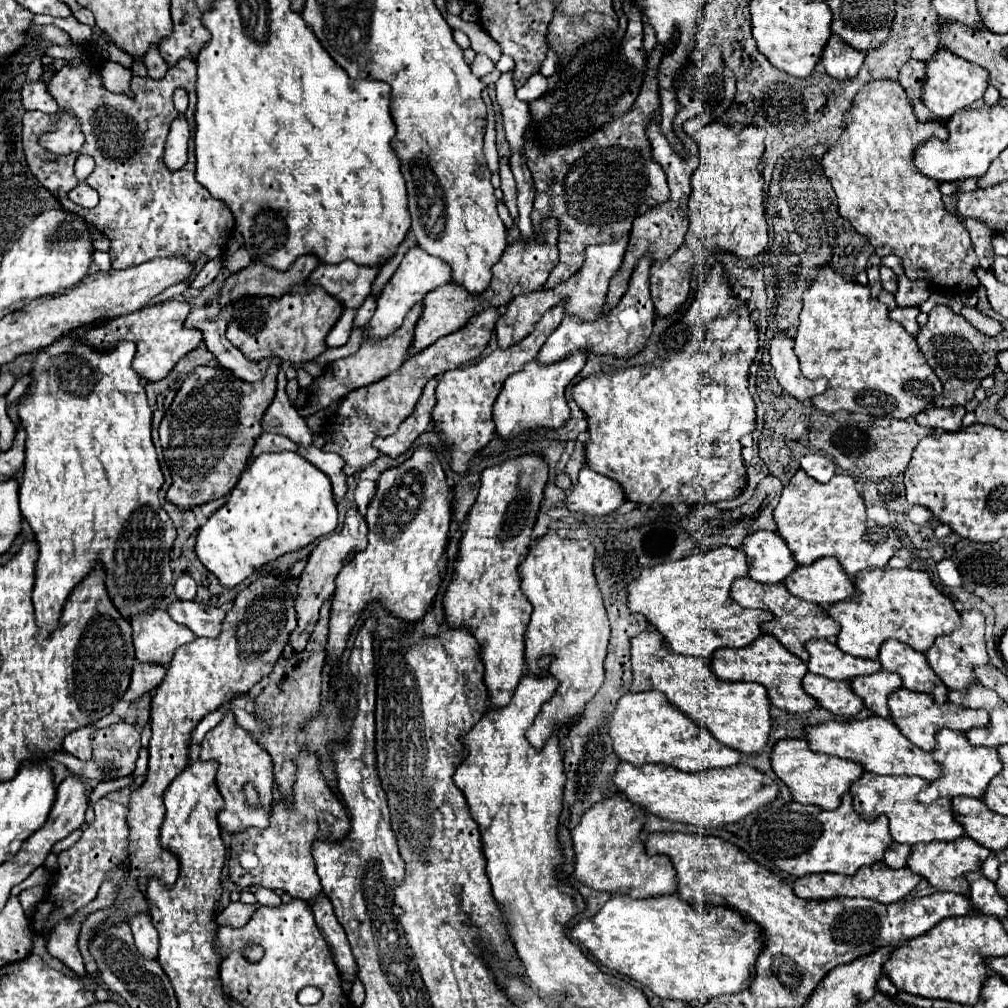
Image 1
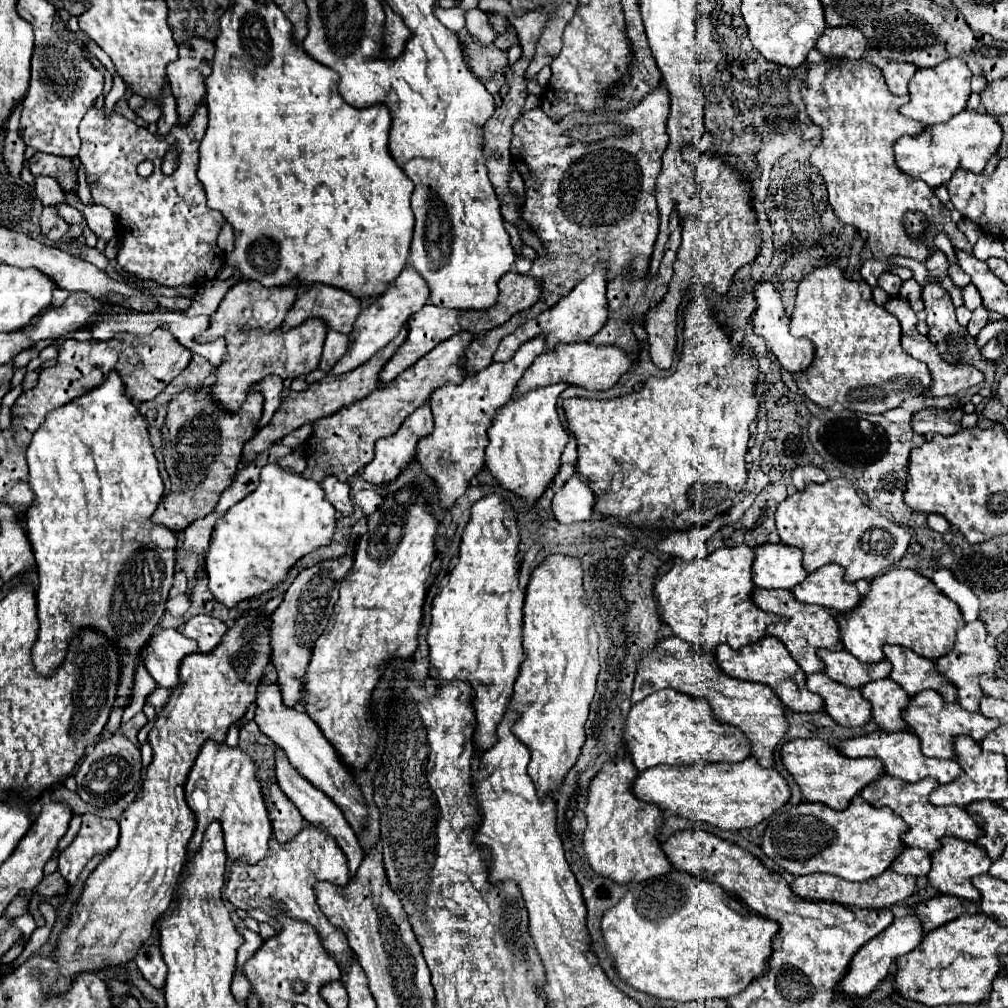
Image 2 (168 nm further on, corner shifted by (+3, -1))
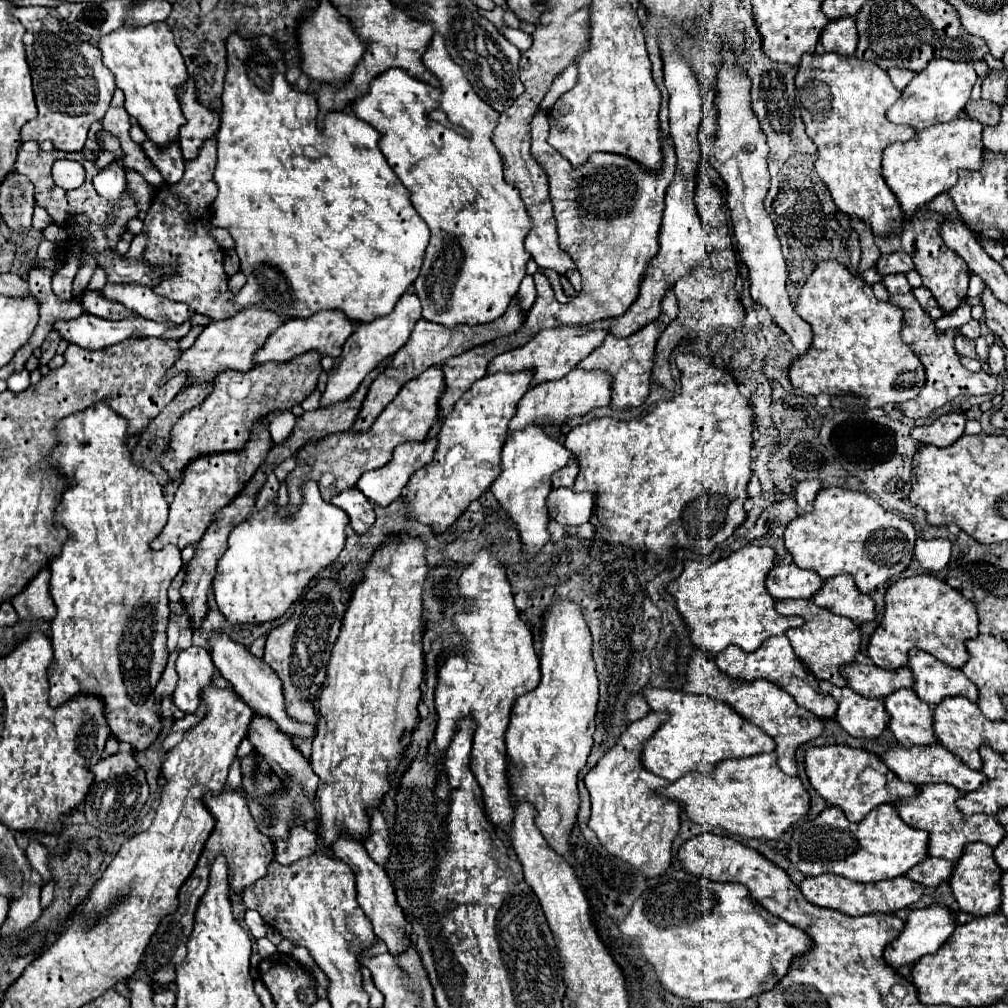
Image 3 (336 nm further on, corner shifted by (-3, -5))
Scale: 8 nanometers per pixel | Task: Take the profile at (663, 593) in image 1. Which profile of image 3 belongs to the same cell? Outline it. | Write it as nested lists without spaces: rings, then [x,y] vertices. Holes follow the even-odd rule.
[[[747,545],[710,565],[703,561],[684,563],[683,572],[669,583],[667,591],[675,597],[677,611],[687,623],[689,637],[698,649],[719,653],[727,645],[737,645],[743,651],[755,651],[769,637],[805,623],[802,617],[783,617],[773,609],[775,599],[765,589],[765,575],[775,559],[771,547]]]

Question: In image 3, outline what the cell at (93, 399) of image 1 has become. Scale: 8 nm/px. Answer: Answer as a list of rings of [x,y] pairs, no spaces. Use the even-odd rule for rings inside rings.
[[[101,399],[85,411],[63,417],[57,423],[57,443],[41,463],[51,475],[75,481],[75,485],[63,491],[55,511],[55,521],[67,529],[69,537],[63,543],[61,553],[49,563],[49,591],[57,613],[51,619],[53,661],[47,675],[51,707],[65,703],[79,693],[101,695],[105,699],[105,717],[111,733],[119,741],[129,741],[133,749],[145,751],[161,731],[161,709],[153,691],[167,663],[167,589],[183,563],[177,545],[167,545],[159,551],[151,549],[151,541],[167,523],[169,505],[157,477],[133,461],[127,427],[129,421],[111,409],[109,399]]]

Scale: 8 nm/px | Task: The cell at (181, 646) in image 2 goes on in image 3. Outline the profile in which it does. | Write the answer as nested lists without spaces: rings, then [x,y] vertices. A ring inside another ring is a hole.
[[[191,645],[189,649],[179,651],[175,671],[179,673],[179,681],[171,699],[181,711],[195,713],[199,707],[201,687],[205,687],[205,683],[209,683],[213,677],[213,661],[203,647]]]

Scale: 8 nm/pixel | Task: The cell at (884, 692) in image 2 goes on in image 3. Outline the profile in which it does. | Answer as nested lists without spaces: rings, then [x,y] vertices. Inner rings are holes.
[[[901,689],[885,695],[883,705],[889,713],[889,729],[893,737],[905,745],[929,745],[935,743],[933,735],[933,709],[927,703],[921,703],[911,689]]]

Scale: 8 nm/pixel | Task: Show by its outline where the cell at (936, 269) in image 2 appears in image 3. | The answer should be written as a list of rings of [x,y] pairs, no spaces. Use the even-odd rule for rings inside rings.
[[[927,207],[919,209],[913,217],[913,223],[909,221],[905,227],[903,227],[903,233],[901,233],[901,243],[903,243],[903,249],[907,255],[911,255],[913,263],[915,263],[915,271],[921,275],[923,279],[923,285],[933,293],[935,301],[939,303],[939,307],[945,311],[945,313],[953,313],[961,299],[965,297],[967,293],[967,285],[969,285],[969,267],[965,265],[965,261],[949,251],[941,239],[941,225],[945,221],[945,215],[941,213],[935,213]]]

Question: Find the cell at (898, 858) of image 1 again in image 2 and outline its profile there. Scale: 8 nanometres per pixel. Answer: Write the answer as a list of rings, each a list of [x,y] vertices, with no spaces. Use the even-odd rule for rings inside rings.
[[[907,847],[907,851],[903,851],[895,859],[891,869],[895,873],[901,873],[901,875],[923,877],[923,875],[927,875],[931,871],[931,853],[927,853],[923,849],[911,849],[911,847]]]

